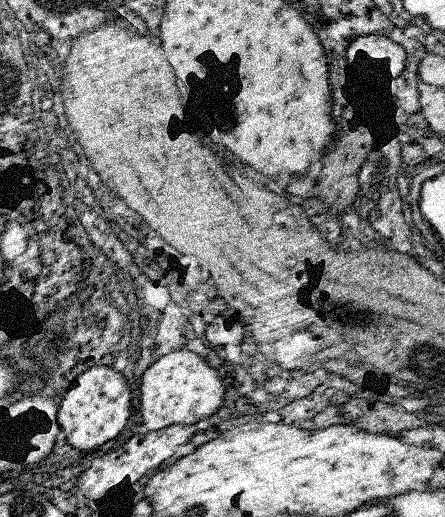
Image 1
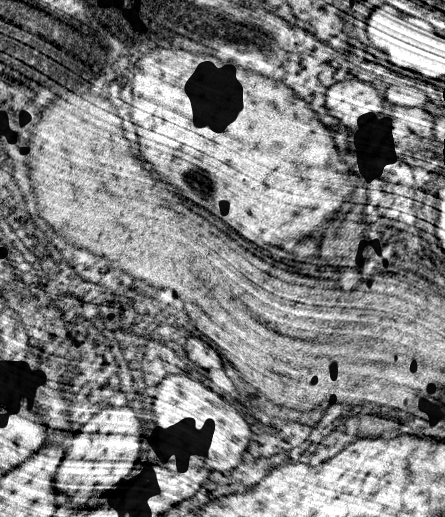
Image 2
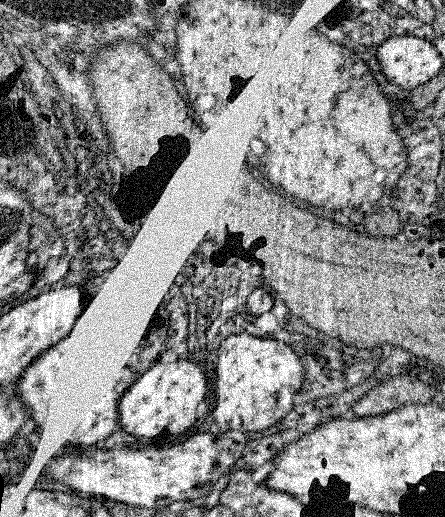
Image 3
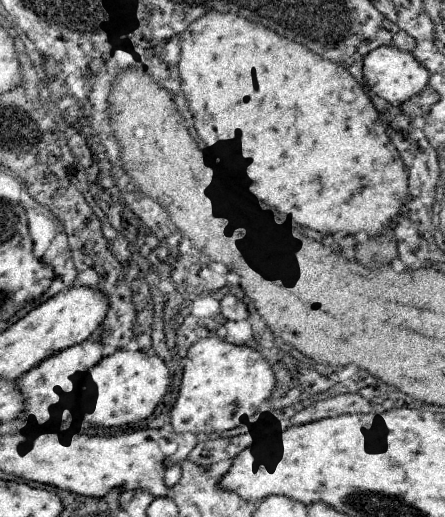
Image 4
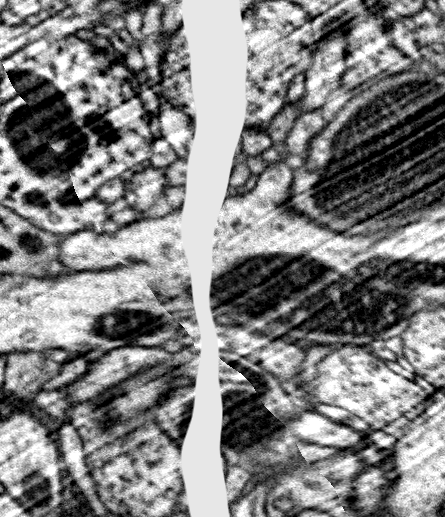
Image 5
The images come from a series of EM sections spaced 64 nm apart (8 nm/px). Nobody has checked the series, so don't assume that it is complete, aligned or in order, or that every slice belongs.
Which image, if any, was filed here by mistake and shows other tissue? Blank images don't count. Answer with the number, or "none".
5

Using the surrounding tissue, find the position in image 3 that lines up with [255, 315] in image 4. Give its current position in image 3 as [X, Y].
[279, 303]

